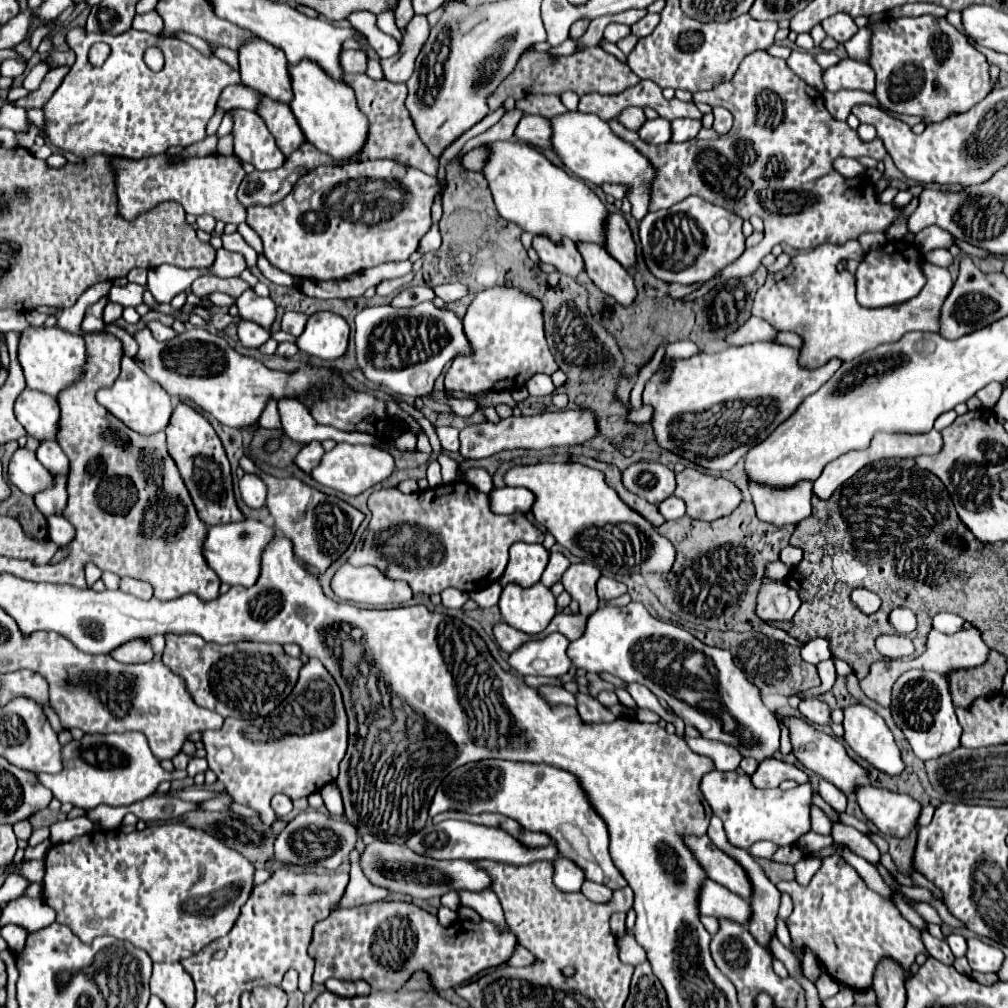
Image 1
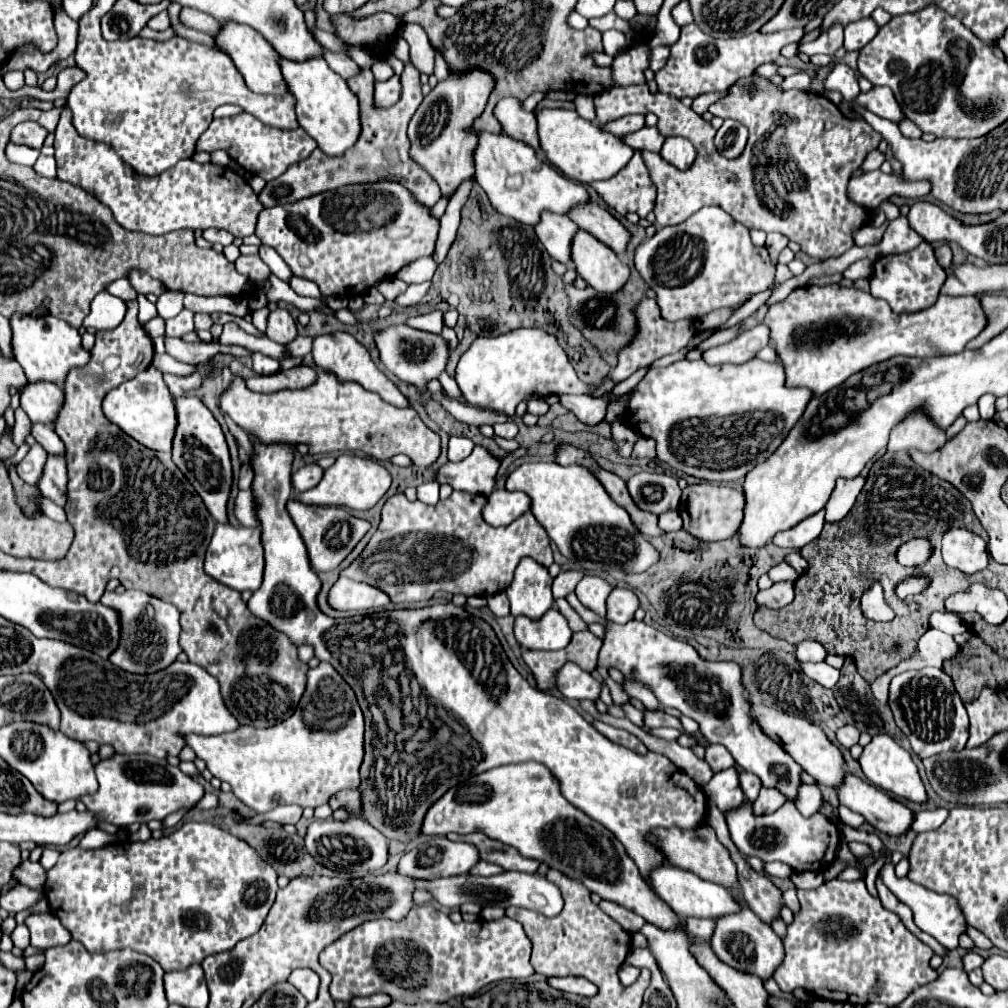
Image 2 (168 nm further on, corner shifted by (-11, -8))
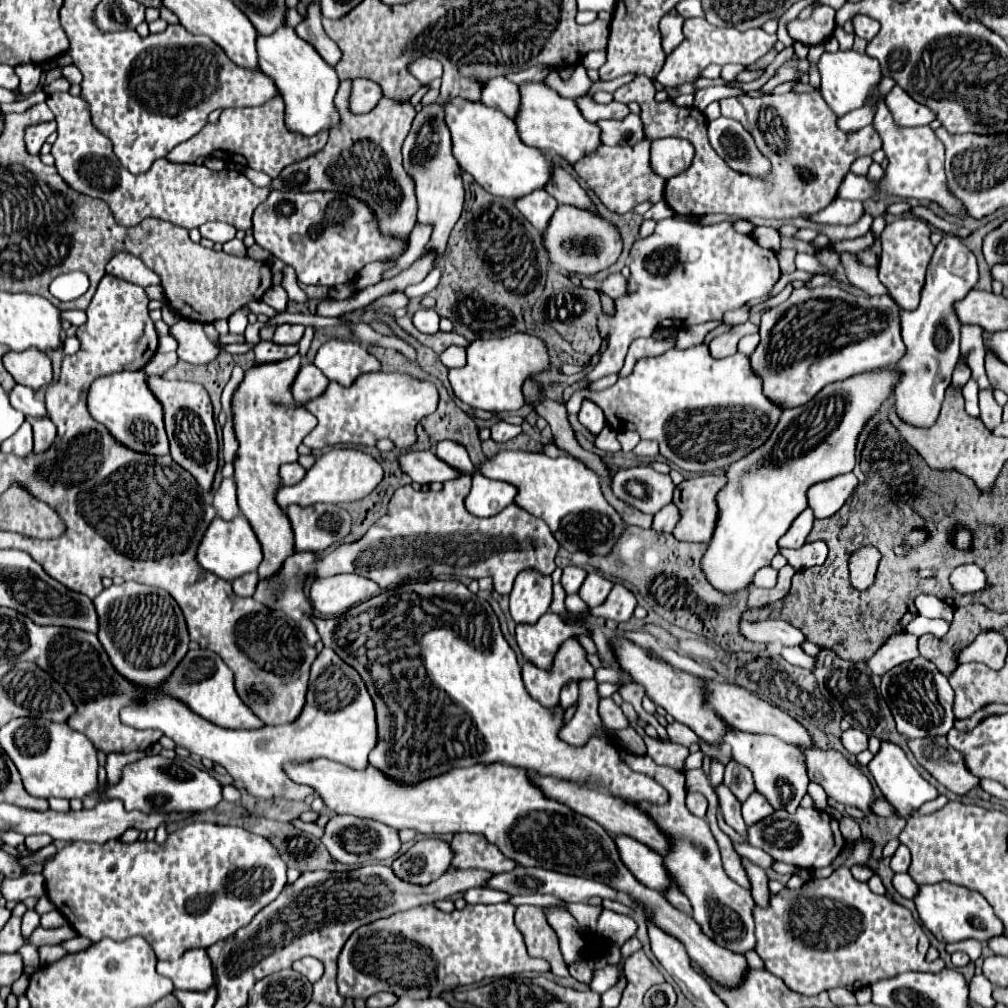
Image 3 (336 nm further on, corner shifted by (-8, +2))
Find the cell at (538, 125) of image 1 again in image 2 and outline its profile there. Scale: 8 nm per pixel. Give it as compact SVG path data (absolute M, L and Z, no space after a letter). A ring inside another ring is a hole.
M509 96L497 102L493 110L495 118L499 120L505 134L513 136L515 140L523 140L531 148L539 150L539 138L535 136L535 114L523 110L523 102Z

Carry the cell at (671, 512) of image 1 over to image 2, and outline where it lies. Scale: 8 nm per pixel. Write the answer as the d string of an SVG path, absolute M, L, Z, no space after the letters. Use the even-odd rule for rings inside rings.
M671 510L671 512L665 512L663 516L659 516L659 528L663 532L675 532L675 530L681 530L681 516L677 510Z

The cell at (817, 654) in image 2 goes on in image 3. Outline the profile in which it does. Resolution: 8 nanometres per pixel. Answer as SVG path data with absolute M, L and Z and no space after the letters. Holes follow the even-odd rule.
M764 620L764 622L740 622L742 634L754 642L782 642L784 646L802 646L806 636L784 620Z

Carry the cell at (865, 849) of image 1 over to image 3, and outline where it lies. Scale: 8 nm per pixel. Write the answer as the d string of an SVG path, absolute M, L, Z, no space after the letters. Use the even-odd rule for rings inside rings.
M938 882L938 884L926 884L918 886L918 892L914 896L914 904L918 910L918 916L922 924L940 940L940 942L960 942L964 938L976 938L980 942L988 940L990 936L1002 934L1002 922L994 916L988 902L984 902L984 896L956 886L952 882Z

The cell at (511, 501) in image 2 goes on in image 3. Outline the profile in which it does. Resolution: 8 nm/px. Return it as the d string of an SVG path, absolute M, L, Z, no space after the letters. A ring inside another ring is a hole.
M476 472L472 476L472 490L466 498L466 508L474 516L494 516L510 506L516 498L516 488L506 482L484 478L484 474Z

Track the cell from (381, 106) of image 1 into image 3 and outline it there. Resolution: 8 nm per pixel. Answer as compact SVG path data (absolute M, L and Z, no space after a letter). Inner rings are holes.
M340 82L340 90L336 94L336 108L340 110L342 124L338 128L332 128L332 134L324 146L324 150L318 150L316 154L294 162L292 166L286 166L278 178L272 180L270 190L294 190L294 192L314 192L314 190L332 190L332 192L348 192L360 200L364 200L376 214L378 224L384 232L400 234L400 238L408 238L412 226L416 224L416 192L412 190L412 178L404 174L402 166L402 142L410 130L410 124L414 120L414 106L410 102L402 104L396 102L396 98L384 98L378 102L378 106L366 114L352 114L348 110L350 106L350 92L352 82Z

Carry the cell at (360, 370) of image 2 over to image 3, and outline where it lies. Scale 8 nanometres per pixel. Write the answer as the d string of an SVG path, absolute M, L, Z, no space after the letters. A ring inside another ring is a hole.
M328 340L320 346L314 364L328 380L350 386L360 372L376 372L382 368L380 360L356 342Z

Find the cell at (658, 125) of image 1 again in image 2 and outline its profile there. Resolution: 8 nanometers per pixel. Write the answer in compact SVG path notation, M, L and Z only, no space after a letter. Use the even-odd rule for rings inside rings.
M647 126L623 136L621 140L633 150L649 150L649 152L659 152L665 142L665 138L657 132L657 128L647 128Z

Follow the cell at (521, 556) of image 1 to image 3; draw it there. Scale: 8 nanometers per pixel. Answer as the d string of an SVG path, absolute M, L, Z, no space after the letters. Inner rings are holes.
M522 570L510 592L510 614L516 624L534 624L548 612L552 602L552 580L536 570Z

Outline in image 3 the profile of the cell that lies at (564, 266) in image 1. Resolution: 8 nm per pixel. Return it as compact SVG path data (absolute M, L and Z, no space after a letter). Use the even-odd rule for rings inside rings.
M536 190L536 192L528 194L526 198L516 200L516 208L524 214L524 218L528 222L532 222L532 226L536 226L536 230L540 230L544 234L552 214L558 208L558 202L544 190Z

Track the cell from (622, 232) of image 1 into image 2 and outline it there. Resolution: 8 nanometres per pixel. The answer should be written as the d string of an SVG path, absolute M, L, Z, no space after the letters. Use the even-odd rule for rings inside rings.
M585 202L585 204L573 206L571 212L567 212L567 216L579 228L591 232L597 240L601 240L603 244L613 248L613 252L623 256L631 234L617 218L613 218L609 210L597 206L595 202Z

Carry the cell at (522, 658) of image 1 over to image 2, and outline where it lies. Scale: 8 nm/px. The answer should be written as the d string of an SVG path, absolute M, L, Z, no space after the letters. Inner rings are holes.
M565 664L557 678L557 690L571 700L597 700L601 694L601 682L589 672L583 672L577 664Z

